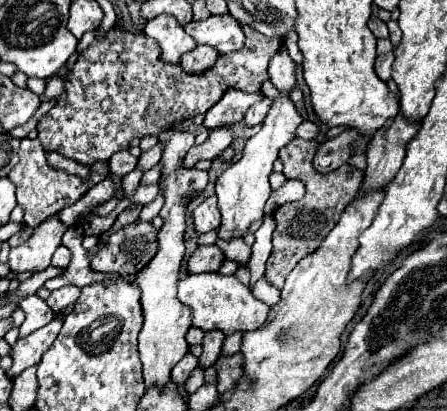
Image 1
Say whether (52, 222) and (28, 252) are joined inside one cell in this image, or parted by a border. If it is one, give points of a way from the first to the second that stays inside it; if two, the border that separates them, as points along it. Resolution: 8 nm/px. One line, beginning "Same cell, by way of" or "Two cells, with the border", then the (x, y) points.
Same cell, by way of (31, 255)

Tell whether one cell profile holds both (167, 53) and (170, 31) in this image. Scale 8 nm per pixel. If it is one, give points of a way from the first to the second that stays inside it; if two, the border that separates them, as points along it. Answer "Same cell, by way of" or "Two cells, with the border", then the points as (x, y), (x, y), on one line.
Same cell, by way of (170, 42)

